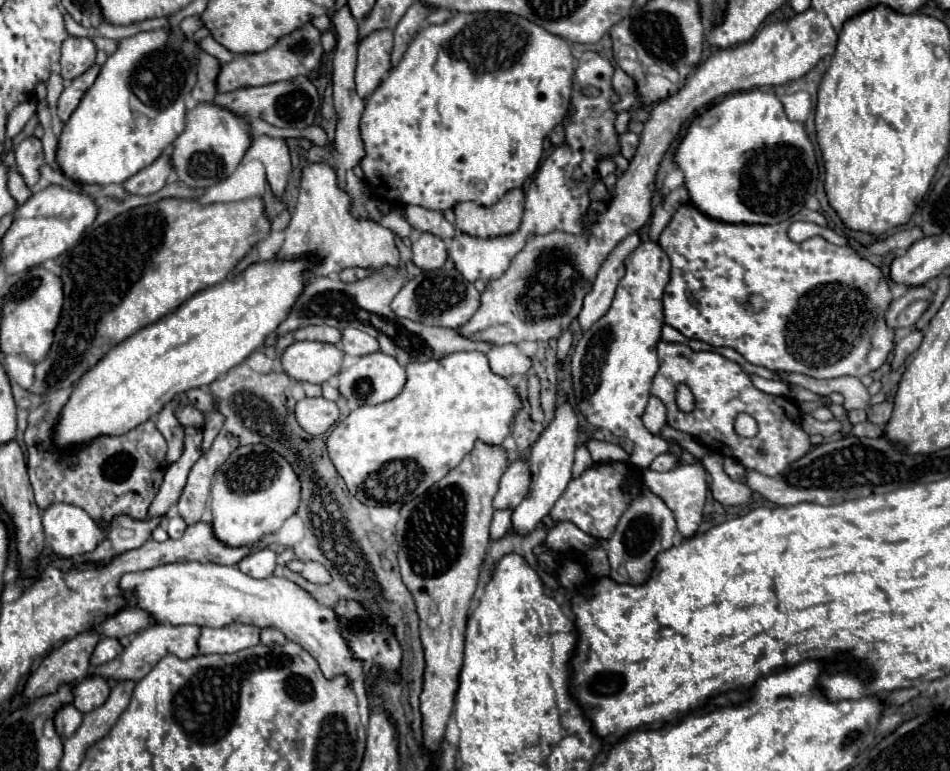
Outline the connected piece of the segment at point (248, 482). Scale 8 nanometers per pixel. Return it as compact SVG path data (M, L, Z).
M261 443L237 447L215 473L215 485L211 489L213 535L227 547L251 547L259 543L263 537L277 533L283 523L297 511L299 491L301 485L297 481L297 475L293 473L293 469L289 469L289 463L279 453L265 449L265 445Z

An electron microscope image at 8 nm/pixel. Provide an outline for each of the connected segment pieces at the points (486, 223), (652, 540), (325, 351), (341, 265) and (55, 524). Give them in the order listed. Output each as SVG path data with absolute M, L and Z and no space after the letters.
M511 189L493 207L459 203L455 207L455 227L471 237L503 237L519 229L525 197L521 189Z
M645 487L641 497L637 501L633 501L633 505L623 513L613 537L607 541L607 555L609 555L609 563L611 563L609 577L615 583L625 583L625 585L647 583L651 577L651 571L655 567L657 555L667 551L669 547L673 547L675 531L677 531L675 517L671 513L671 509Z
M299 341L281 353L281 363L289 377L321 385L341 371L343 357L345 353L337 345Z
M313 163L303 169L297 207L285 229L285 241L275 253L277 261L293 261L305 257L313 257L315 265L303 273L315 277L341 273L347 267L383 269L387 265L399 267L401 263L393 231L373 221L357 221L349 215L349 195L337 189L337 175L329 163Z
M55 503L43 511L43 529L47 545L65 559L93 553L107 537L83 509L67 503Z

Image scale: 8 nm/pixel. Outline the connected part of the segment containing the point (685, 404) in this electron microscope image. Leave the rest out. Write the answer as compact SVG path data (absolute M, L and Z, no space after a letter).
M681 385L677 389L677 403L679 403L681 411L691 411L693 409L693 397L691 397L691 391L685 385Z

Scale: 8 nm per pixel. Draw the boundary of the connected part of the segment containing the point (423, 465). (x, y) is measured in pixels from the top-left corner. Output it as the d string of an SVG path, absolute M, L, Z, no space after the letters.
M453 353L441 361L425 361L407 365L407 383L403 391L379 405L363 405L351 411L341 423L335 425L327 439L329 457L343 477L349 493L365 505L391 505L409 503L413 497L425 493L431 485L441 481L461 459L473 449L475 439L483 439L491 445L501 445L511 431L511 421L521 409L519 395L513 383L505 377L497 377L489 369L485 353Z

